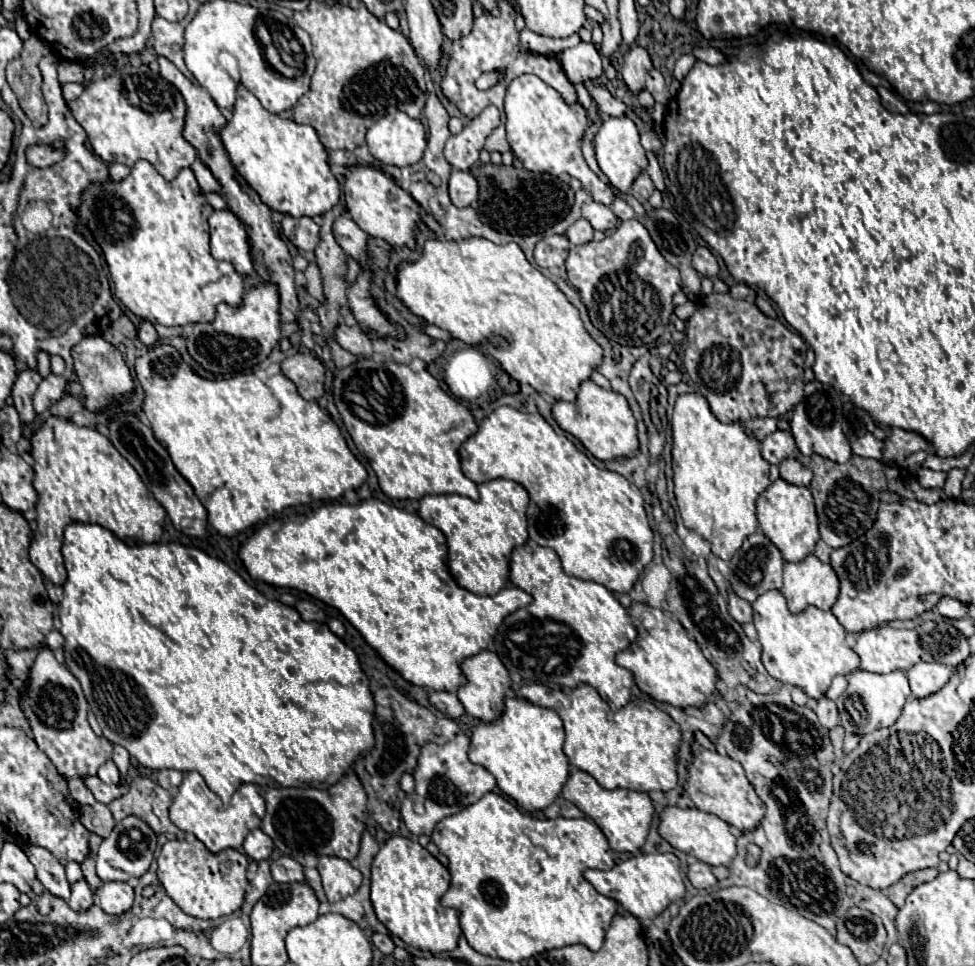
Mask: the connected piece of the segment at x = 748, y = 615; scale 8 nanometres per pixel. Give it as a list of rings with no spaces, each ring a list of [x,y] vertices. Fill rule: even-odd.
[[[729,588],[729,614],[741,624],[741,622],[753,622],[753,610],[751,604],[747,600],[743,600],[741,596],[737,596],[731,588]]]

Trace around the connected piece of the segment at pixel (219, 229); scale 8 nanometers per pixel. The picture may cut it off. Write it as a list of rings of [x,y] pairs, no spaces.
[[[213,210],[209,216],[211,256],[215,260],[229,260],[239,274],[253,272],[253,260],[249,254],[249,238],[245,226],[237,222],[231,210]]]

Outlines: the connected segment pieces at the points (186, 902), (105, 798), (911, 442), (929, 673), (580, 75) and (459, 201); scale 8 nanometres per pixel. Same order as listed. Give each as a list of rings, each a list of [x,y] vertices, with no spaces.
[[[171,840],[159,854],[157,876],[167,894],[181,906],[183,912],[203,920],[229,916],[241,908],[247,890],[247,856],[237,850],[223,850],[213,854],[199,840]]]
[[[87,776],[85,778],[85,786],[93,792],[95,800],[101,804],[109,804],[115,798],[119,798],[121,794],[127,792],[127,786],[109,786],[105,782],[101,782],[97,776]]]
[[[893,428],[891,436],[885,440],[883,458],[889,464],[901,466],[903,458],[907,458],[909,454],[919,452],[919,450],[925,450],[925,452],[931,450],[931,444],[921,434],[909,432],[909,430],[903,430],[903,428]]]
[[[919,662],[907,672],[907,678],[913,696],[925,698],[929,694],[935,694],[949,682],[951,668],[941,662]]]
[[[579,42],[573,48],[563,50],[563,70],[571,82],[583,82],[585,78],[599,78],[603,74],[601,58],[591,42]]]
[[[451,170],[451,176],[449,176],[449,196],[451,196],[451,202],[457,208],[471,206],[471,202],[477,200],[477,194],[479,194],[477,180],[473,178],[471,172]]]

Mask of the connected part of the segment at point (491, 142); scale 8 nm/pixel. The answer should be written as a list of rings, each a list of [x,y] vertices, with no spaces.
[[[501,114],[501,124],[491,132],[491,136],[487,138],[487,142],[485,142],[485,150],[489,150],[489,152],[507,152],[509,150],[509,144],[507,144],[507,140],[505,140],[505,116]]]

